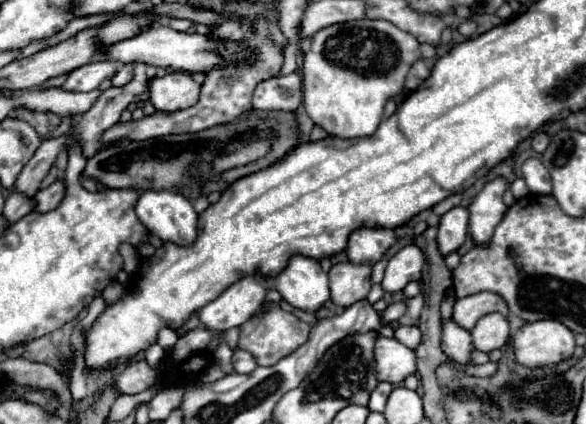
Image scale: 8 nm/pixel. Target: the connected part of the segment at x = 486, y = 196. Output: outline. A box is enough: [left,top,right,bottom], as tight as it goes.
[468,177,508,243]

